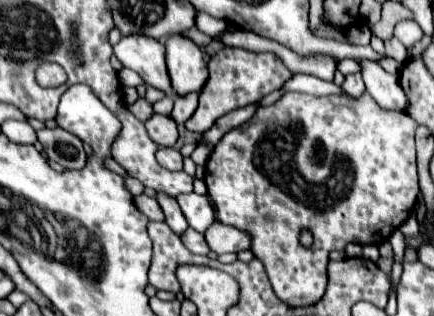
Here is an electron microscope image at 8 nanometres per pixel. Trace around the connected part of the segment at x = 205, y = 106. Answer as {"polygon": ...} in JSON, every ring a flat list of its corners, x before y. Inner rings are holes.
{"polygon":[[223,48,209,62,209,78,199,94,199,108,185,122,185,128,191,132,205,132,215,124,215,120,235,108,243,108,267,96,273,90,279,90,285,80,291,78,291,72,283,66,283,62,271,52,249,52,243,48]]}

